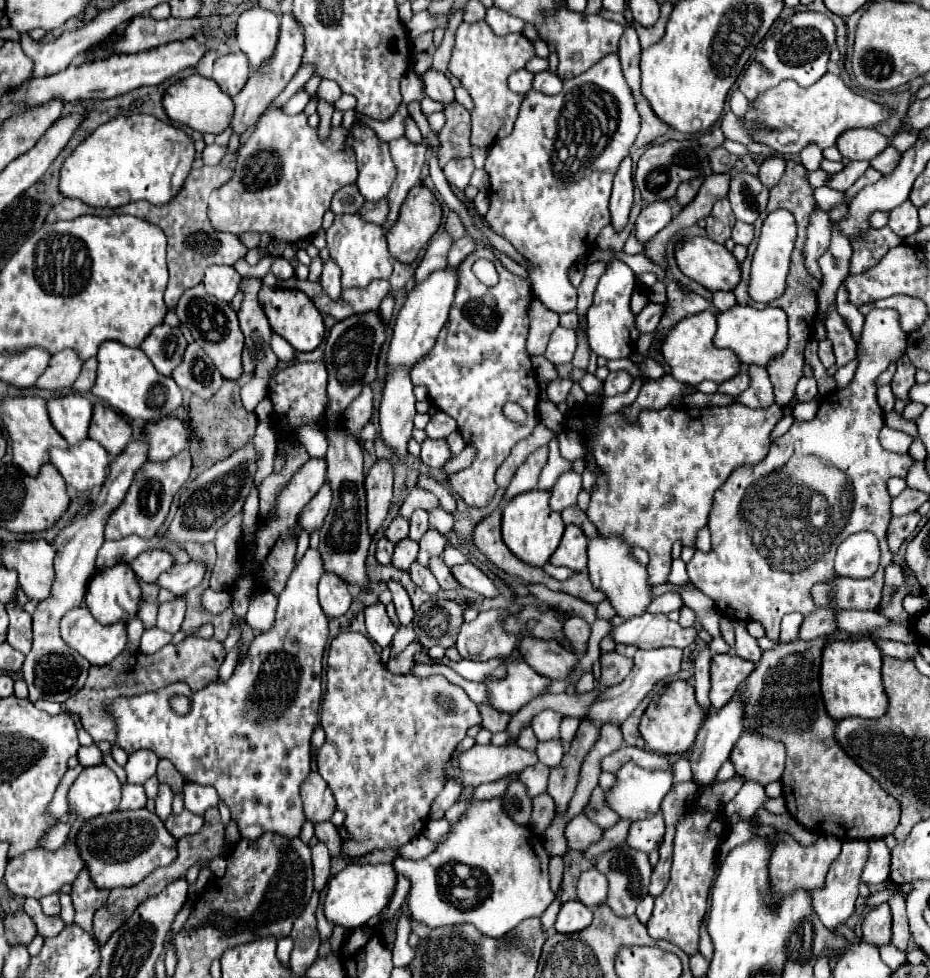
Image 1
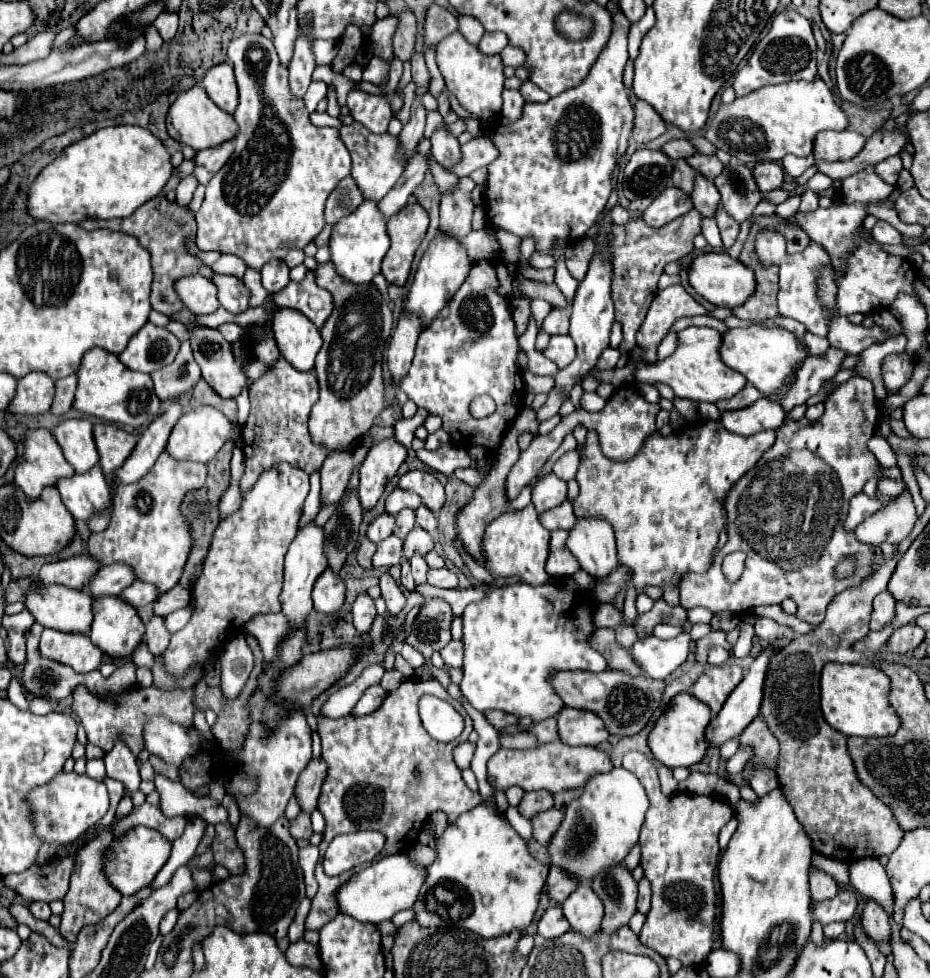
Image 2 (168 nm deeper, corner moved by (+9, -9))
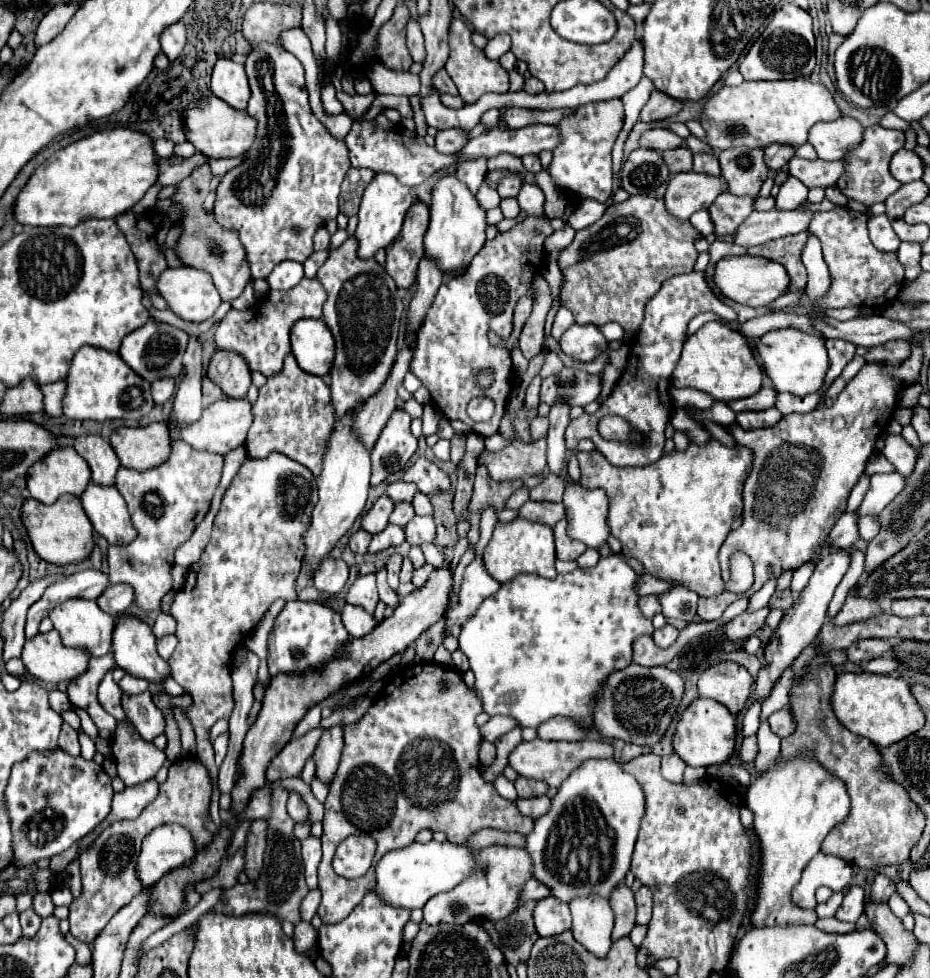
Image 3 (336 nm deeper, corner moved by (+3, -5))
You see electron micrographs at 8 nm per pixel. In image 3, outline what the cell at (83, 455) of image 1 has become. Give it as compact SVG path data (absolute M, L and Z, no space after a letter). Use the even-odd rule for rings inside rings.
M90 482L80 494L80 502L94 530L102 534L110 544L124 546L136 536L126 502L116 486L100 486Z

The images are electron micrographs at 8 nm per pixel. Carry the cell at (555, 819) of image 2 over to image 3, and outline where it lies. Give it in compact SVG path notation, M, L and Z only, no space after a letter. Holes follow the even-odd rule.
M542 796L542 798L530 798L530 800L518 800L516 802L518 810L524 814L524 816L530 816L530 818L540 818L544 816L548 810L550 810L550 798L548 796Z

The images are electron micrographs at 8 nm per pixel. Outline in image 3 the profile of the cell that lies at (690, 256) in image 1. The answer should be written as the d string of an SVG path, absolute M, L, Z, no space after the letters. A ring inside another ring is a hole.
M748 254L726 256L714 268L714 284L730 300L738 304L746 304L750 308L762 308L784 294L784 290L788 288L788 274L784 274L784 266L766 258L756 258Z

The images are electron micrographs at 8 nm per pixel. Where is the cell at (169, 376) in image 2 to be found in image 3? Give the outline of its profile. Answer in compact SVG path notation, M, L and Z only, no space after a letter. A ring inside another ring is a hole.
M172 376L170 378L158 378L152 382L152 396L154 396L154 402L158 406L164 404L166 400L170 400L174 390L176 390L176 378L172 378Z

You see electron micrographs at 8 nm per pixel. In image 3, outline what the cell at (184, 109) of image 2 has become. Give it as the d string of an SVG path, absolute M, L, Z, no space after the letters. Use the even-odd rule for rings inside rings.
M210 96L210 102L196 100L186 108L186 140L196 146L198 152L210 156L210 158L232 158L242 156L244 150L252 144L252 138L256 134L256 120L250 118L244 110L232 110L232 106L220 102L220 98Z

